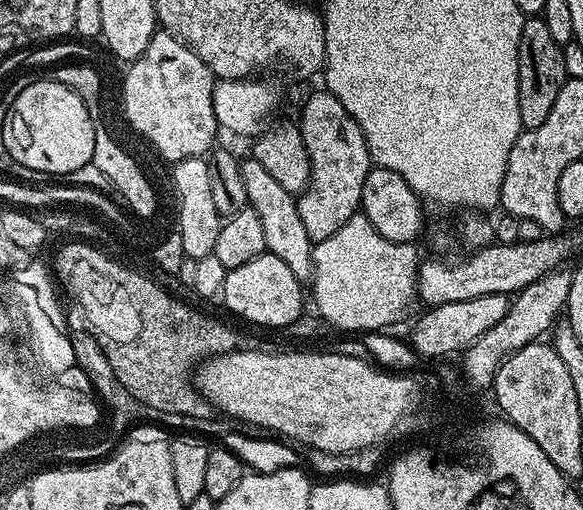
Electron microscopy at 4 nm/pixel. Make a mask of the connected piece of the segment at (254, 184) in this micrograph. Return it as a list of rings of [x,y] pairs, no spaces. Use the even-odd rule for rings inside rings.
[[[245,158],[241,162],[240,172],[242,181],[246,185],[248,206],[254,209],[254,213],[258,213],[258,221],[262,221],[267,254],[286,261],[294,277],[301,281],[311,280],[314,241],[306,233],[306,227],[302,225],[302,217],[298,213],[296,204],[297,196],[286,193],[286,189],[282,189],[282,185],[278,185],[278,181],[274,181],[274,177],[270,177],[270,173],[266,173],[266,169],[262,169],[262,165],[258,165],[258,161],[254,158]]]

